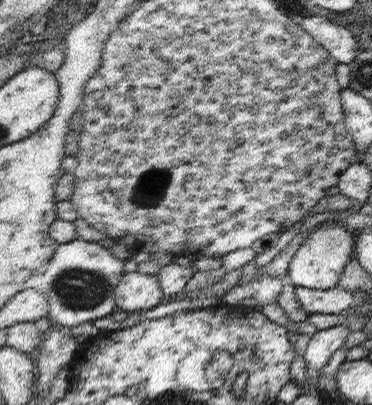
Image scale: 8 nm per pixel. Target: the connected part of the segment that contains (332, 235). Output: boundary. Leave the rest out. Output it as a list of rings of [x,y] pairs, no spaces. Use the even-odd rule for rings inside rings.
[[[333,221],[325,222],[304,240],[295,253],[289,270],[290,278],[295,287],[331,290],[340,284],[341,276],[355,253],[356,241],[352,231],[346,230],[344,226],[339,226]]]

